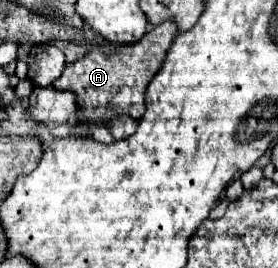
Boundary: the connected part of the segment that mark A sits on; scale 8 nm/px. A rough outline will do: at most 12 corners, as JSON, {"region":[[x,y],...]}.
{"region":[[176,23],[114,55],[90,47],[52,87],[74,91],[88,121],[144,115]]}

